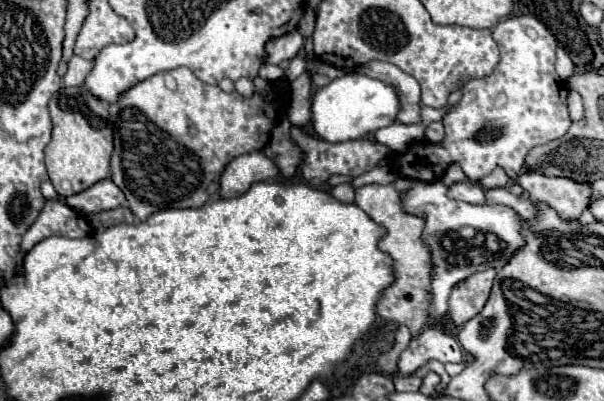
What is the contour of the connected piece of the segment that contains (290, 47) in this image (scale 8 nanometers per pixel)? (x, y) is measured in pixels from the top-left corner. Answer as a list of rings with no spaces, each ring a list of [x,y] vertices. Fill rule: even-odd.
[[[297,31],[285,33],[281,37],[275,37],[267,43],[267,63],[281,63],[285,59],[293,59],[303,47],[303,37]]]

